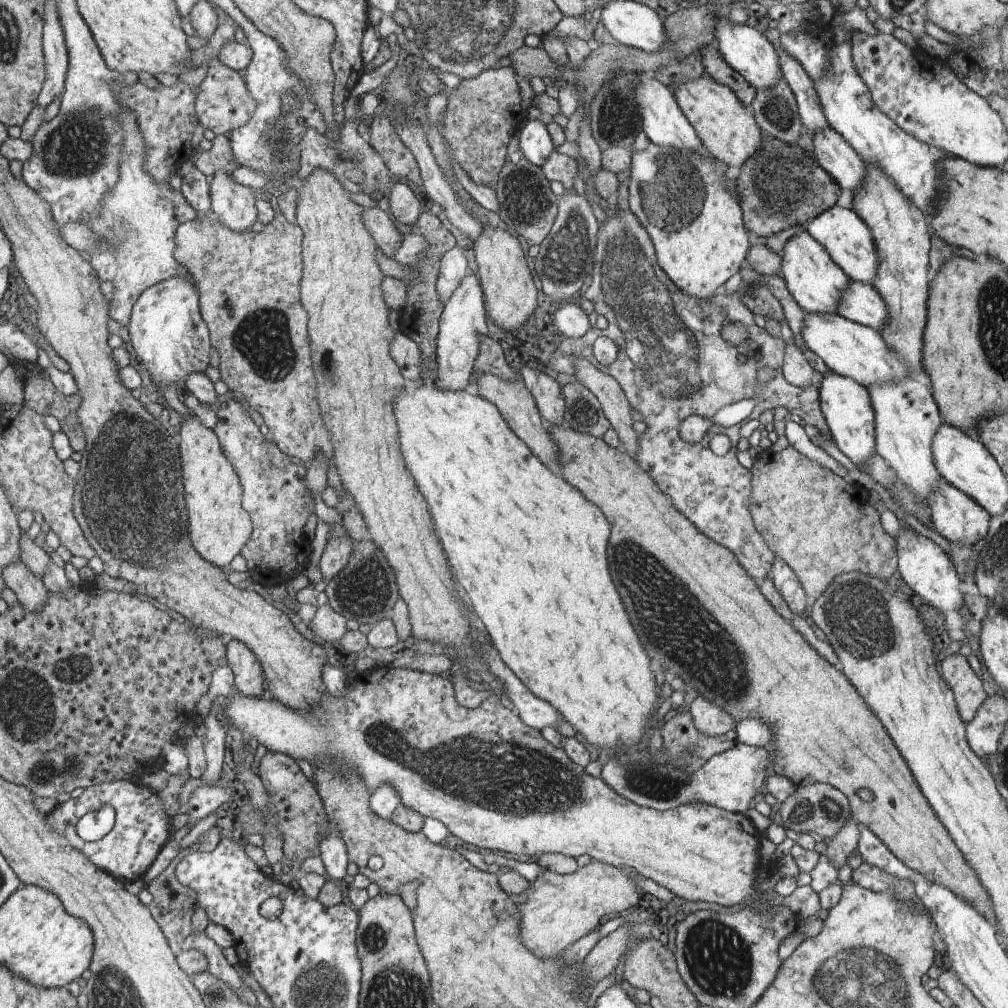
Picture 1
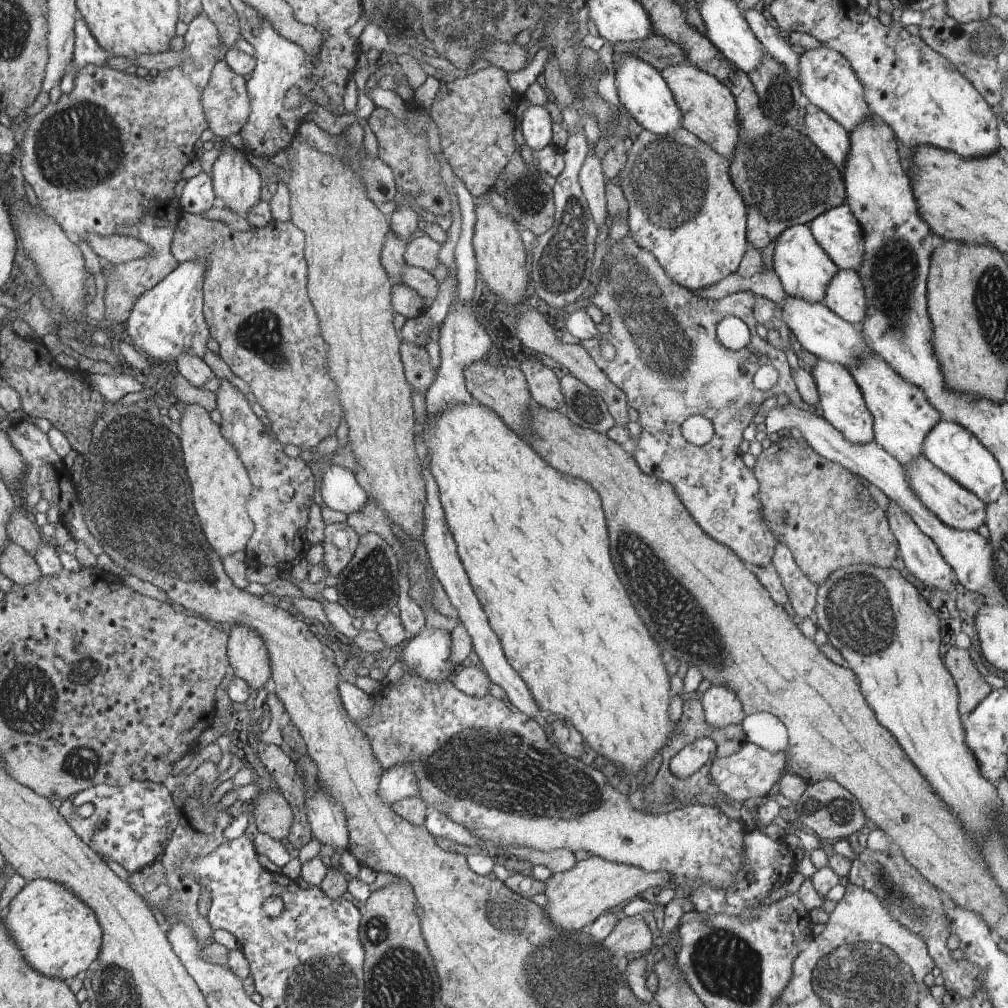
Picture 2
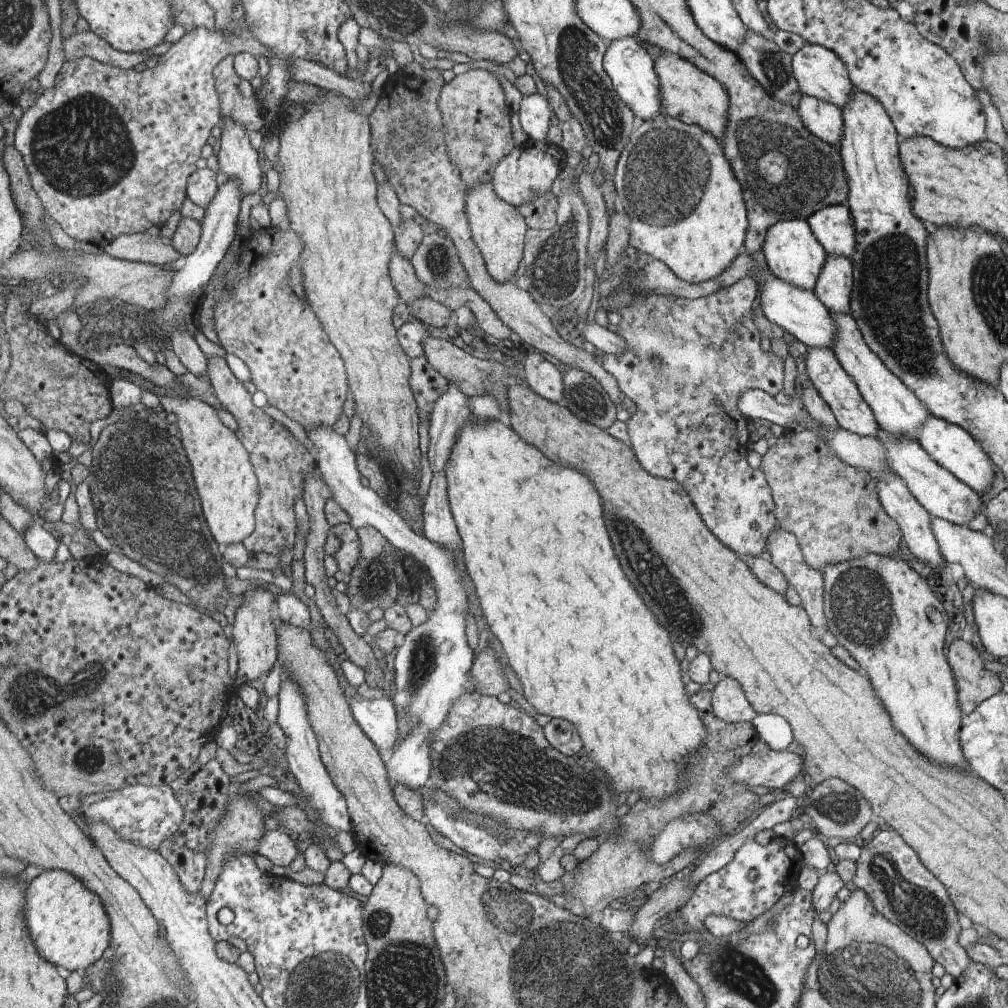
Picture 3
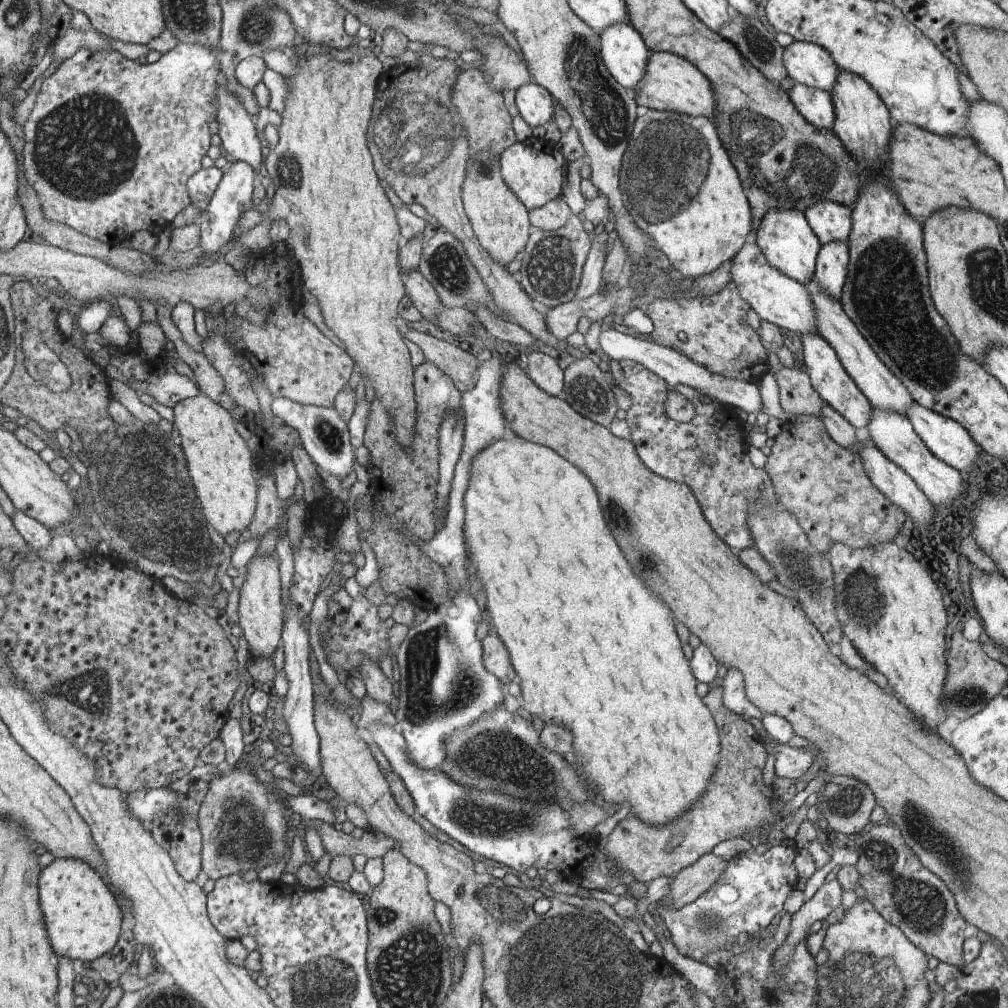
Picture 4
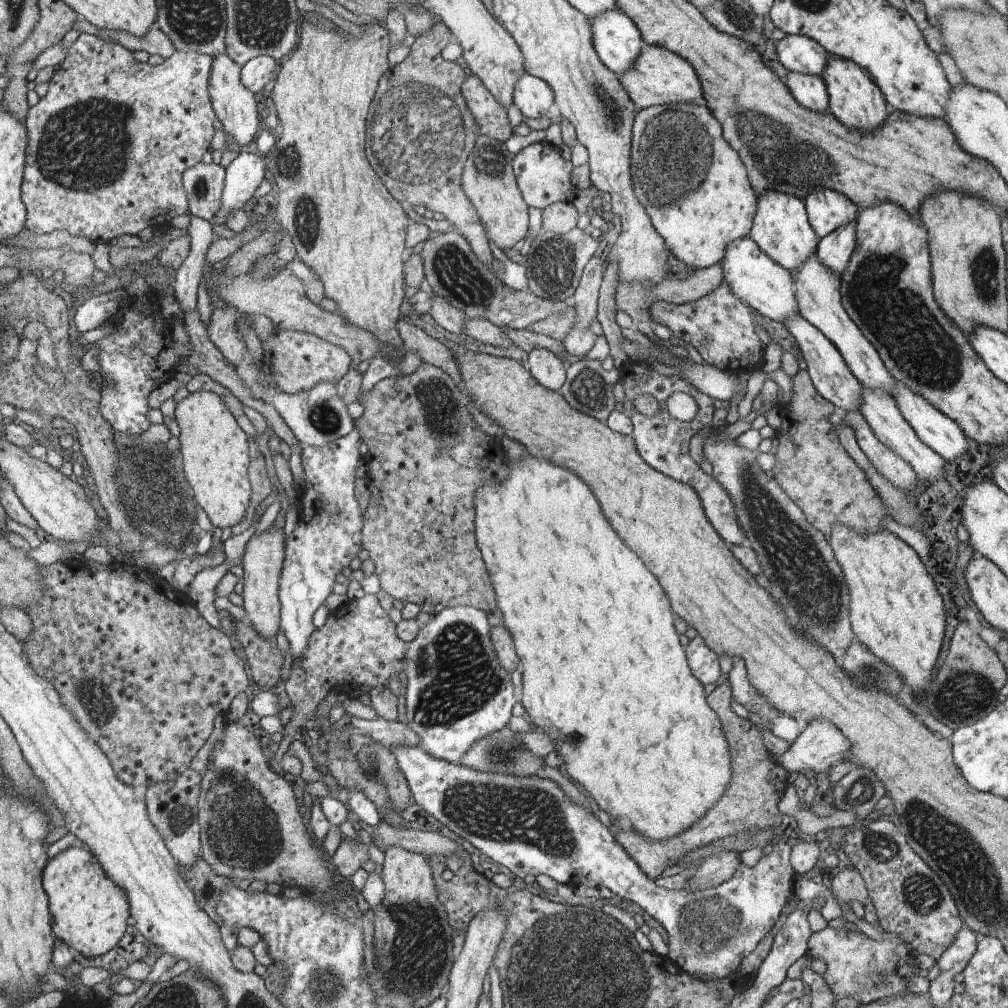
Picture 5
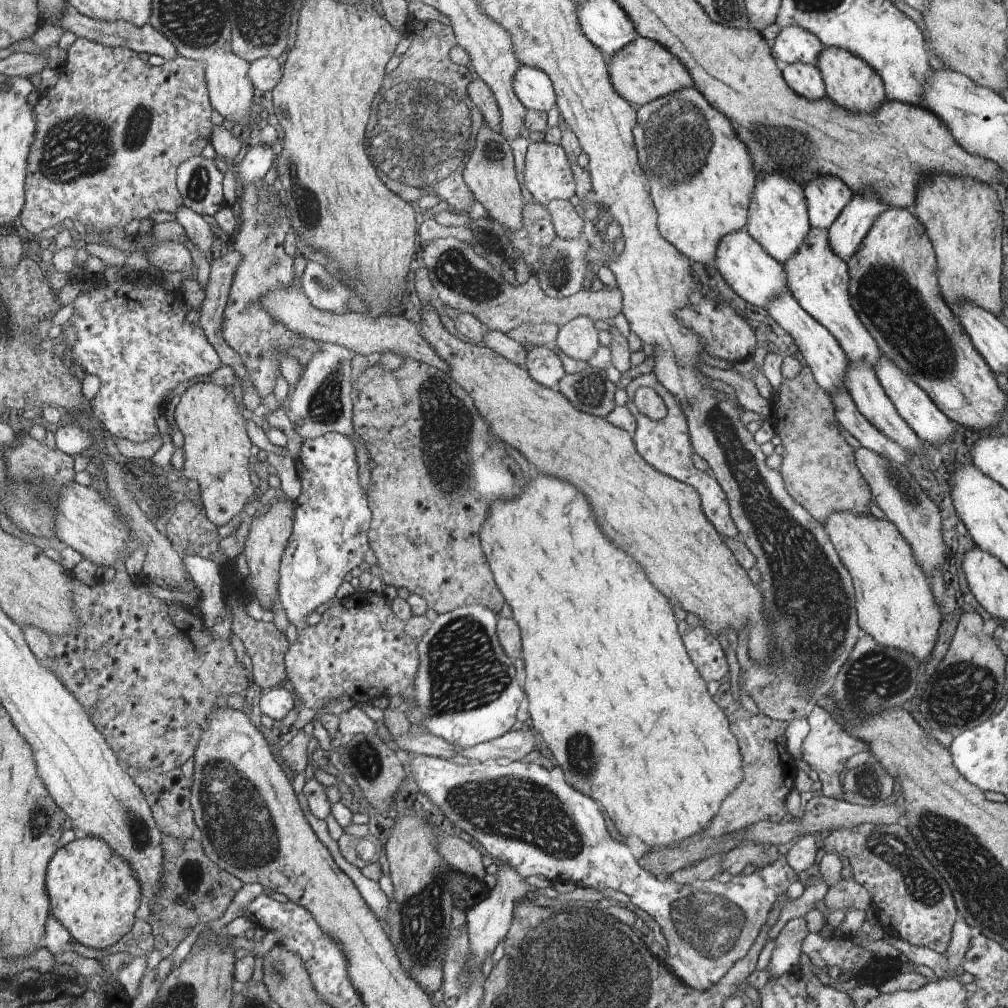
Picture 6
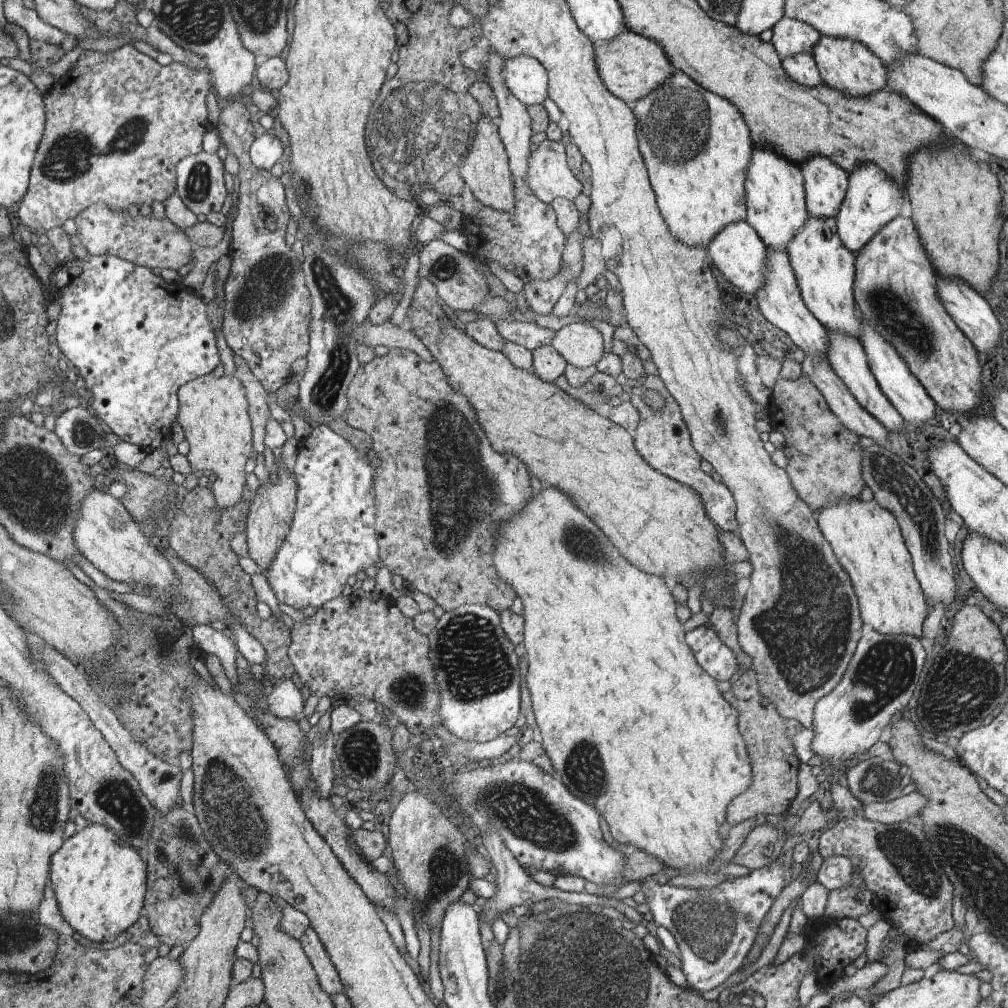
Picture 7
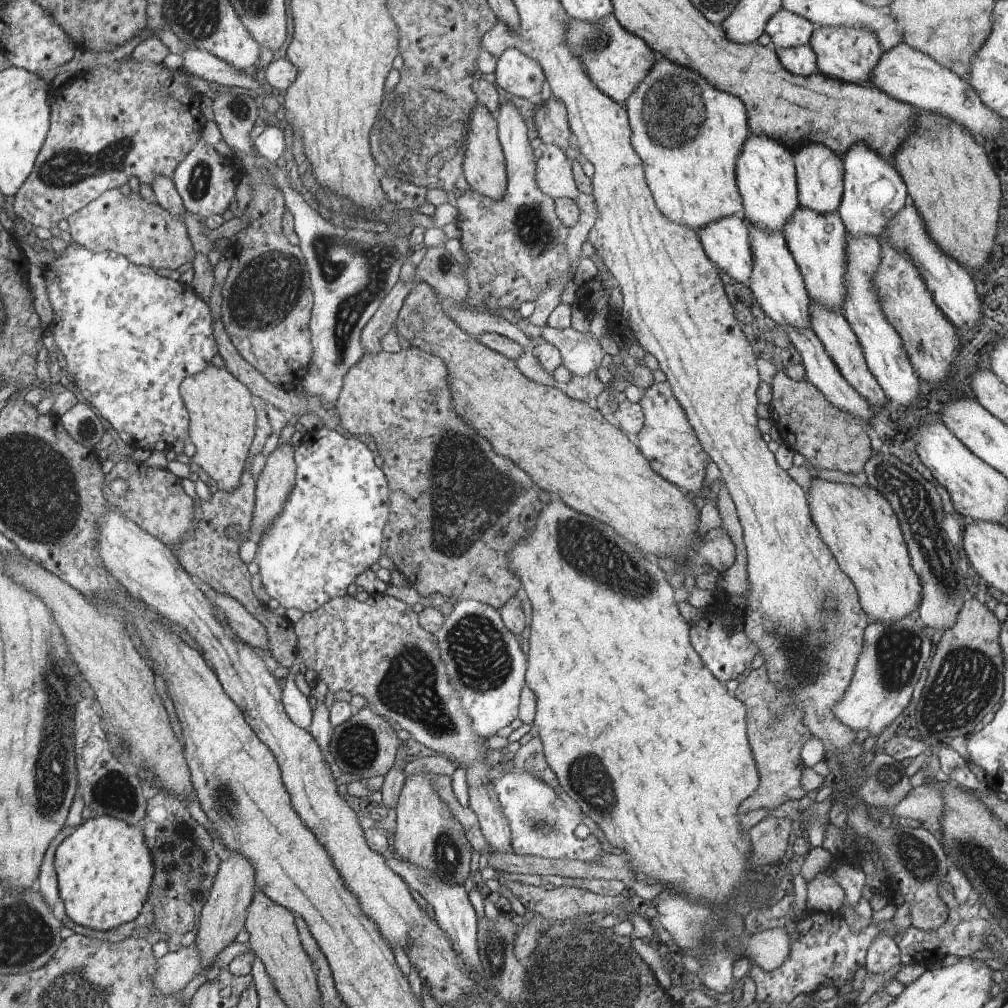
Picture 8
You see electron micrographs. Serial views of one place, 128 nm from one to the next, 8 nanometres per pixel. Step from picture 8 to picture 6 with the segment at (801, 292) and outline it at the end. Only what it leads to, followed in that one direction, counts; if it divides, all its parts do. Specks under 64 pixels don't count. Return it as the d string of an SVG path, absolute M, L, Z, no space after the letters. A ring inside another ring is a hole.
M790 290L780 292L775 299L771 300L768 308L765 309L768 316L773 318L792 338L796 346L802 352L806 364L809 365L816 382L820 388L824 388L827 393L834 390L845 388L844 376L848 370L848 359L840 343L832 336L832 333L822 326L817 320L808 314L801 306L798 300L793 296Z

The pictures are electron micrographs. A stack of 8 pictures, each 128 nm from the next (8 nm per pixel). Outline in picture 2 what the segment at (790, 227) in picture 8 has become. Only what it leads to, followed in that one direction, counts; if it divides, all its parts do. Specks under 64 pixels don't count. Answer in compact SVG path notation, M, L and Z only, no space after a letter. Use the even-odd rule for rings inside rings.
M874 352L856 360L848 368L862 391L866 406L873 416L875 441L903 467L923 456L924 438L940 421L938 410L928 402L924 390L904 380L884 359Z

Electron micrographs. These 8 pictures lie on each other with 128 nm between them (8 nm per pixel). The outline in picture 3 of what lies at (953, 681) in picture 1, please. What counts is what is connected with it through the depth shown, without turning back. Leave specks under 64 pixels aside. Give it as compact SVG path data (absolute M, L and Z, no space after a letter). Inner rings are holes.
M954 640L948 648L948 665L953 671L961 714L971 714L984 700L1006 688L1004 679L983 666L984 656L971 643Z

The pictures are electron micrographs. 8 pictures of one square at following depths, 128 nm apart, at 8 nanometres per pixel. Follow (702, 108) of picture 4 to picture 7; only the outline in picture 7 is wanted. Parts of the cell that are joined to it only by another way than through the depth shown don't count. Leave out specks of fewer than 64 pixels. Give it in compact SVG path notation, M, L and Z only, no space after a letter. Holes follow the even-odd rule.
M630 30L618 34L605 43L595 43L595 59L598 61L599 75L614 96L634 103L662 86L675 74L675 65L655 40Z

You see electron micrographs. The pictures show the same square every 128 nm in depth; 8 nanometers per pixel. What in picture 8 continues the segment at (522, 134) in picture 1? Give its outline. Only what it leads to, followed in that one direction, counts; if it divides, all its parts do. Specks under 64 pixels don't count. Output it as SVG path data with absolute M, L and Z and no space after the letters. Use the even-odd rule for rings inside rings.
M507 48L496 57L492 80L501 91L518 98L538 100L544 86L545 74L538 62L528 58L518 48Z

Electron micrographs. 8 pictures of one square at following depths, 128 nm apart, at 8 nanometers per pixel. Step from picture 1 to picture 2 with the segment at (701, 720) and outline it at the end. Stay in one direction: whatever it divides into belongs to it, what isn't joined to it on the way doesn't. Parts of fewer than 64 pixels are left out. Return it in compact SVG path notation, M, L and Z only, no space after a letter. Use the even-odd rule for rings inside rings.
M712 685L704 693L704 710L706 722L717 729L734 724L741 724L747 718L747 712L739 694L730 688Z

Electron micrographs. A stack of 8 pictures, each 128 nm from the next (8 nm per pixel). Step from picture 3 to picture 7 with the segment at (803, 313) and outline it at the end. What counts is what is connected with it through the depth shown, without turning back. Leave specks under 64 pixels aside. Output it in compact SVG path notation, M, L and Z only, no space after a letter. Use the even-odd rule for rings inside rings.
M740 220L728 224L728 227L720 231L707 247L708 252L711 252L712 262L728 282L746 294L756 294L763 287L767 278L767 259L770 258L770 250L747 221Z

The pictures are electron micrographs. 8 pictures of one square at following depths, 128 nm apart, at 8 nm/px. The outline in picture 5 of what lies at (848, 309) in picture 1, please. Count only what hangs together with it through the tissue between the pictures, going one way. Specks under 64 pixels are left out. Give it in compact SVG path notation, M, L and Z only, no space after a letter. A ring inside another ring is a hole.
M858 218L819 239L816 255L836 276L842 276L856 246Z

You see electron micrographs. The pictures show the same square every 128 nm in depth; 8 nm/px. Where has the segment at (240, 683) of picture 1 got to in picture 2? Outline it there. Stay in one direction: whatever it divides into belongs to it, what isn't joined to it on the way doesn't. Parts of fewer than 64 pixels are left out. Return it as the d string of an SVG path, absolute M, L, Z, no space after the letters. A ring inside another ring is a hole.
M232 626L228 656L235 676L245 680L250 689L258 690L270 680L271 654L264 638L254 628Z

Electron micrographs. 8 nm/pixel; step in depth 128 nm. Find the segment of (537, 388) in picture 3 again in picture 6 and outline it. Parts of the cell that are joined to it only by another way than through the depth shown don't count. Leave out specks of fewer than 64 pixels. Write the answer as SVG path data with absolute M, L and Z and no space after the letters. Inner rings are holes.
M540 345L528 350L524 368L540 384L558 390L558 382L566 374L560 356L551 345Z

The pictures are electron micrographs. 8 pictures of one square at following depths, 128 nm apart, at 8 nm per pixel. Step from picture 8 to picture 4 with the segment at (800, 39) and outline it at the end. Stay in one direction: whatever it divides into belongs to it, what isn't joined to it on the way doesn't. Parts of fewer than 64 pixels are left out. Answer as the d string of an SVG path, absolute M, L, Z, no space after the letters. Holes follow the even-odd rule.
M794 40L783 49L783 61L790 78L804 86L832 92L840 67L824 47L810 41Z

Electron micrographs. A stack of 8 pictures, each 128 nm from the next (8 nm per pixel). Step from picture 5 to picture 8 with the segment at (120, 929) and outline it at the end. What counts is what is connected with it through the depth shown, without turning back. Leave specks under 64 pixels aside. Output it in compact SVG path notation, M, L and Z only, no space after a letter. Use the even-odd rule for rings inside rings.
M108 814L108 816L91 815L75 827L74 832L56 845L54 866L56 866L58 890L64 902L67 915L76 923L88 926L92 930L114 930L134 920L142 904L146 902L148 888L152 882L154 866L150 856L149 842L144 842L145 829L136 824L128 824L126 820Z

